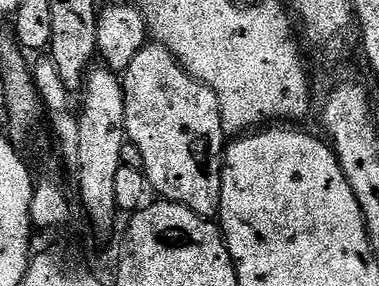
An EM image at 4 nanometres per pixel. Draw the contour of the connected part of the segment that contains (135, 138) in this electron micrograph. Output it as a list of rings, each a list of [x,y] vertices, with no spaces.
[[[145,46],[122,74],[124,86],[124,134],[140,155],[142,171],[157,197],[181,204],[194,214],[212,218],[219,213],[226,133],[214,90],[198,82],[163,48]]]

